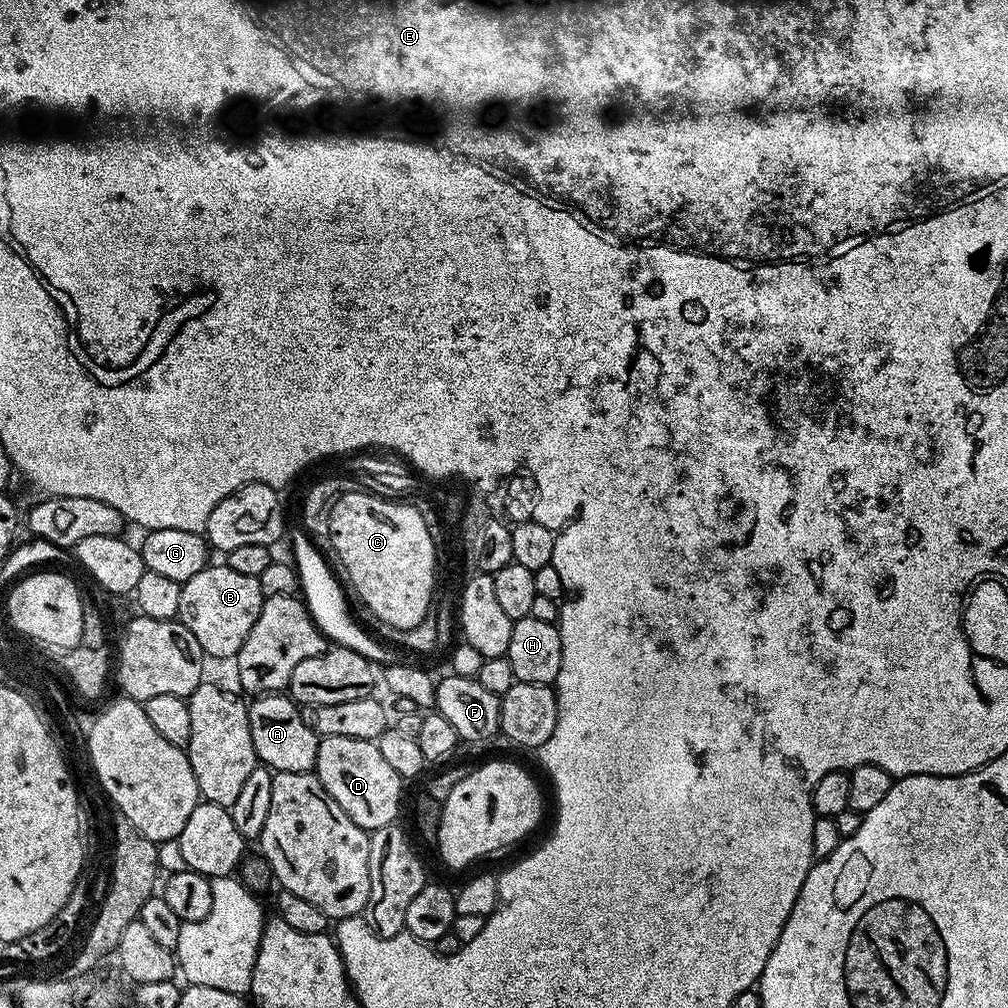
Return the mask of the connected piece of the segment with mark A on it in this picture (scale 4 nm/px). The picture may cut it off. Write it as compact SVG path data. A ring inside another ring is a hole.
M260 694L253 700L248 704L248 721L257 761L273 772L313 771L321 737L304 721L301 705L288 694Z

